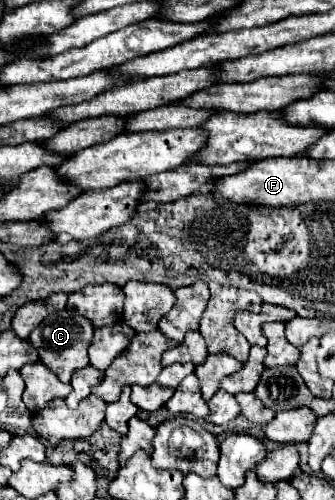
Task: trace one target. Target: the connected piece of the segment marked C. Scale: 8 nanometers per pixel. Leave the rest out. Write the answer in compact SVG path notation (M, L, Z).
M64 309L60 313L48 315L32 331L30 343L38 349L40 361L46 363L46 367L50 367L58 375L58 379L62 383L70 383L72 373L76 369L80 369L80 367L88 365L88 353L86 351L88 351L88 345L92 343L92 333L94 333L94 327L86 317L82 317L82 315L78 315L78 313L70 311L70 309Z

